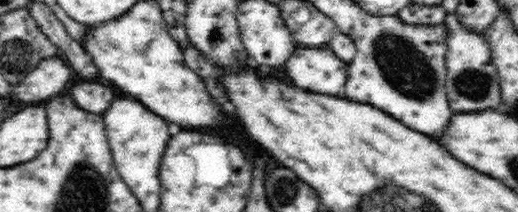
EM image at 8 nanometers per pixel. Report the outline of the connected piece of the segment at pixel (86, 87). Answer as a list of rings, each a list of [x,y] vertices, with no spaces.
[[[95,79],[84,80],[74,84],[68,90],[68,96],[72,98],[72,102],[88,112],[102,114],[110,101],[114,99],[114,92],[108,86],[98,83]]]

